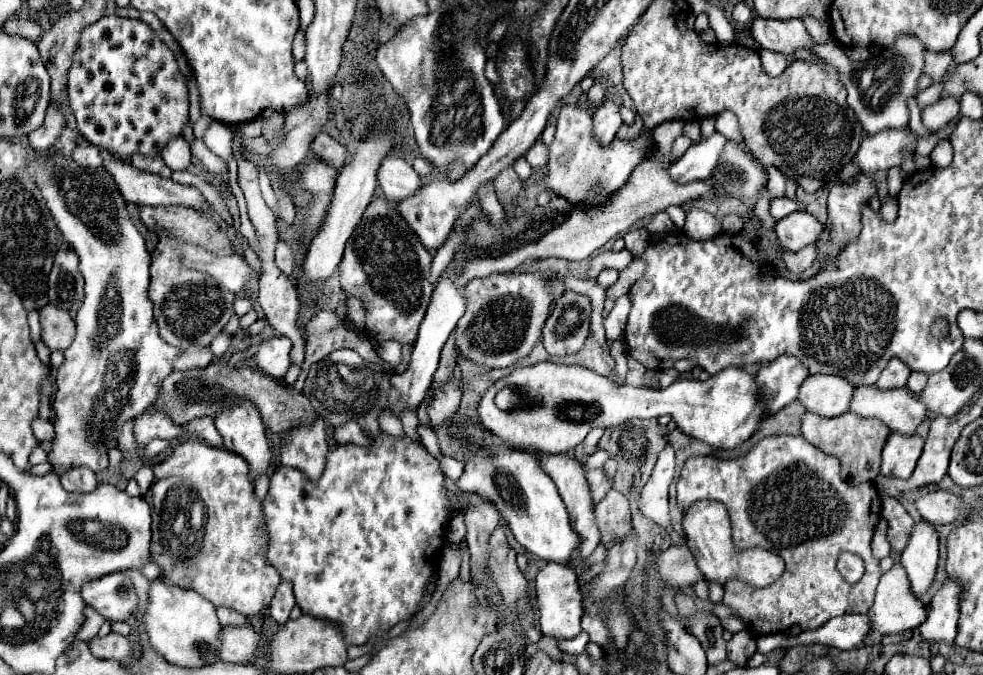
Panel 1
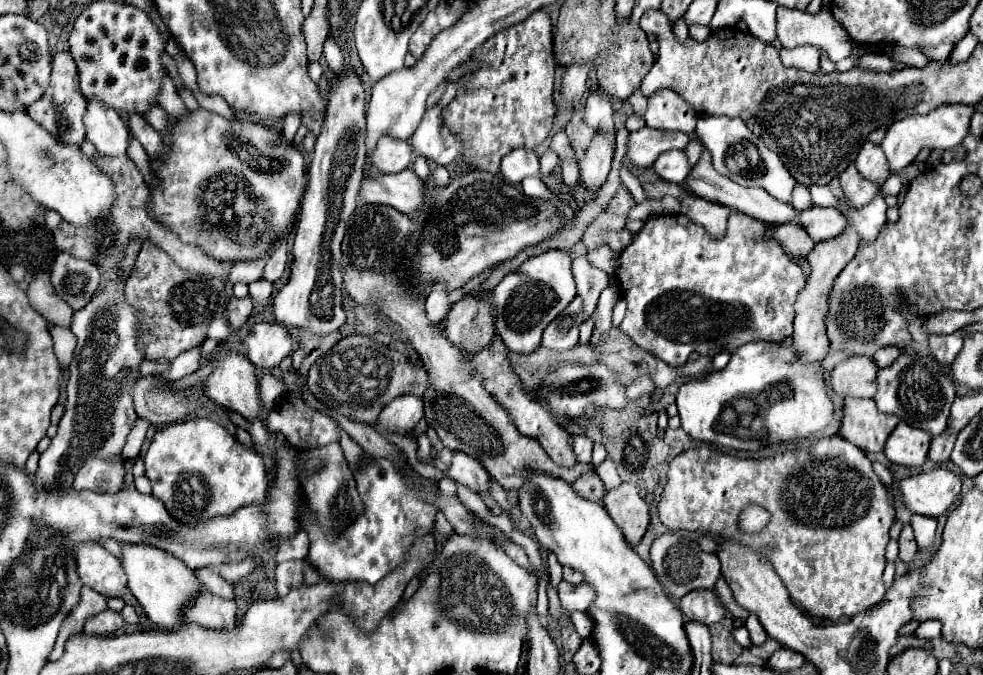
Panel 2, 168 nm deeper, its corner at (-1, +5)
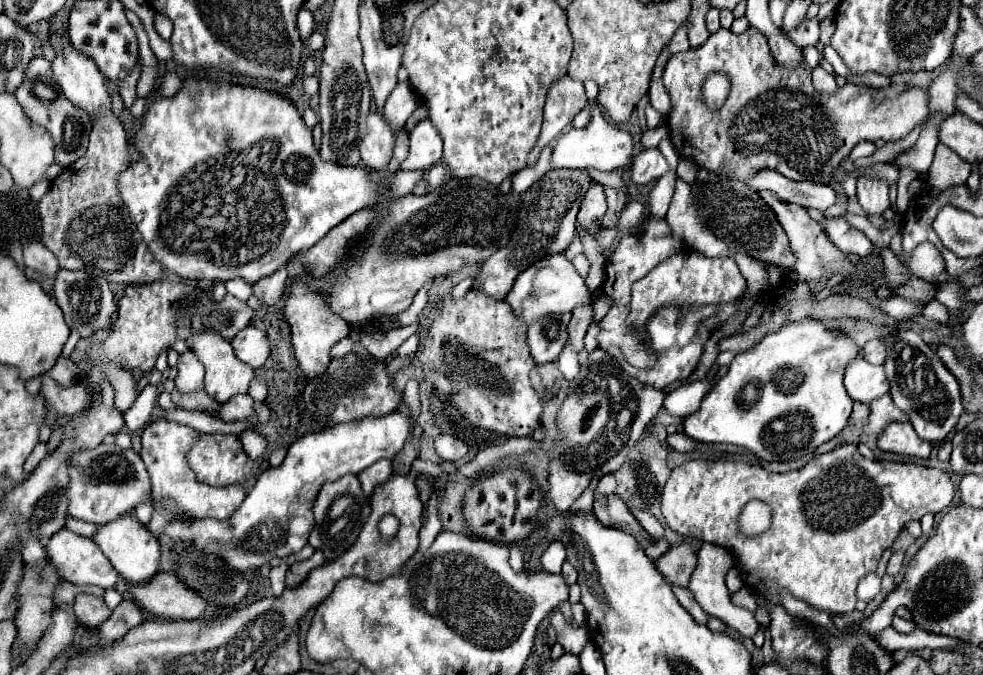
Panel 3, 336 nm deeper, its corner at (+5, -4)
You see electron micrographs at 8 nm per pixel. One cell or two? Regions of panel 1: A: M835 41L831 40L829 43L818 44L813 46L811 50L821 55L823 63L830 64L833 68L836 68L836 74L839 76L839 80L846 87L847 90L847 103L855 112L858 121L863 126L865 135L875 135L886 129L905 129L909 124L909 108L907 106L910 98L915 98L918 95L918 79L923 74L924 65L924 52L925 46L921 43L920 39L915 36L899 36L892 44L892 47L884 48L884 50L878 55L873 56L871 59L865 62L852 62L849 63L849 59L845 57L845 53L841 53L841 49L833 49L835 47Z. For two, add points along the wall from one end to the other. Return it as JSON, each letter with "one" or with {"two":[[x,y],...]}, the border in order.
{"A":"one"}

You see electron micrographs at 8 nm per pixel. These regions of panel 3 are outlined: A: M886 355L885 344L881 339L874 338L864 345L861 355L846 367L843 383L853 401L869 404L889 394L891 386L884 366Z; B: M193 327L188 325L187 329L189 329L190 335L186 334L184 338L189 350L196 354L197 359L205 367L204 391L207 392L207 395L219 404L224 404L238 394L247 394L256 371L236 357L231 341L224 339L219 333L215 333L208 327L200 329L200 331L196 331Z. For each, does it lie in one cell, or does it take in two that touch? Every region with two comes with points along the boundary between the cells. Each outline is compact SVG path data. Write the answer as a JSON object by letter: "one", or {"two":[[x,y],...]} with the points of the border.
{"A":{"two":[[861,354],[870,363],[883,364]]},"B":"one"}

